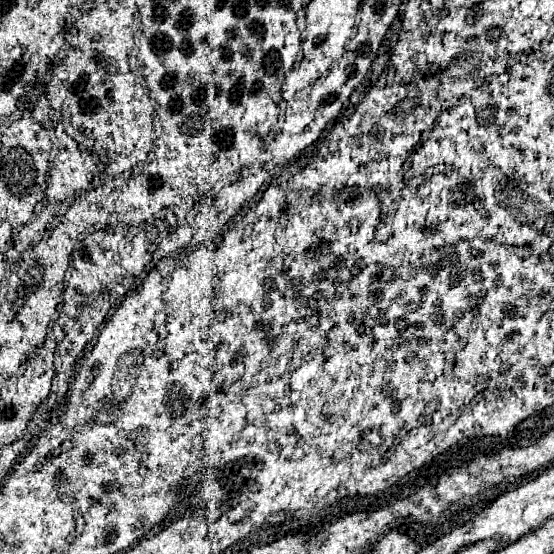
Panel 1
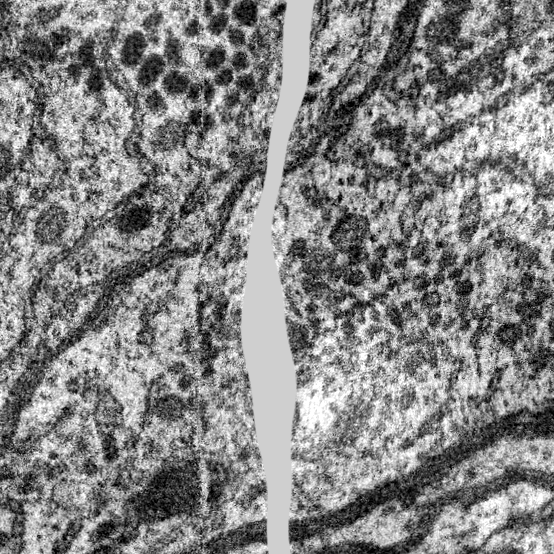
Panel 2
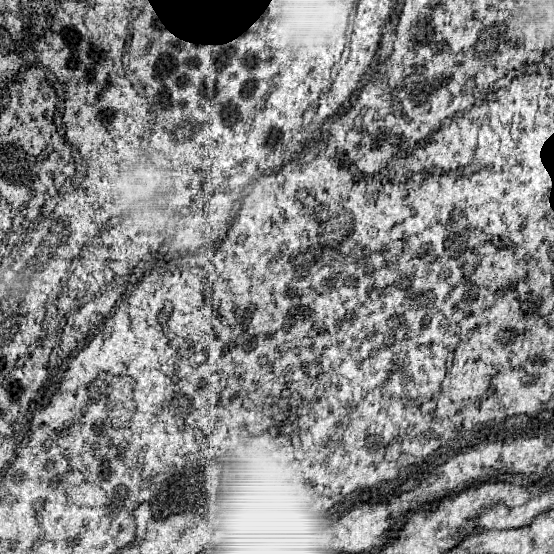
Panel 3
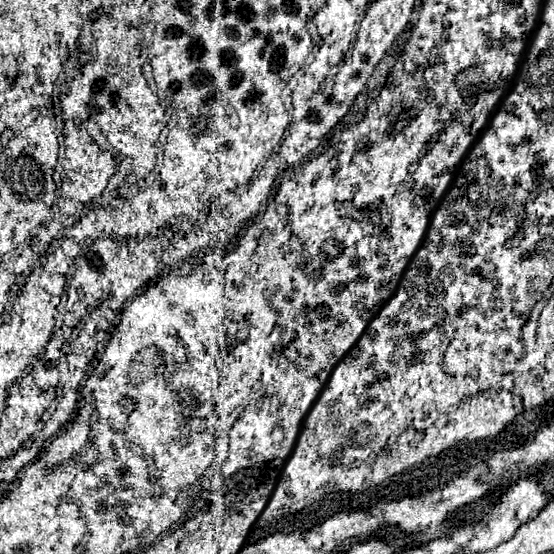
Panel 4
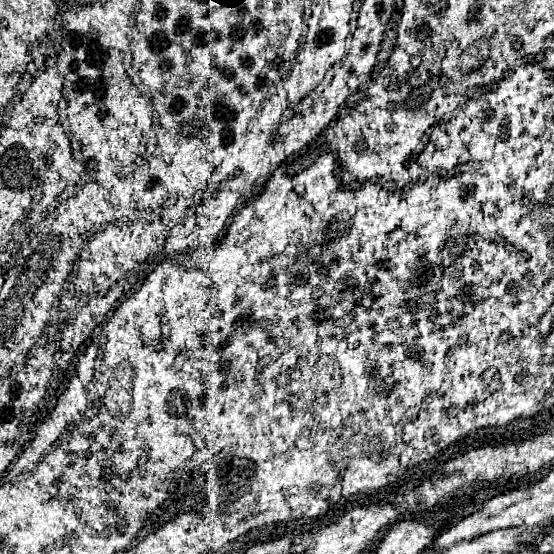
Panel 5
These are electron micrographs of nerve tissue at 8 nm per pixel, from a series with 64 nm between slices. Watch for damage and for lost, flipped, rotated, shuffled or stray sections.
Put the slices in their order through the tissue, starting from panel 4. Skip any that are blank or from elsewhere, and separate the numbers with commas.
4, 1, 5, 3, 2

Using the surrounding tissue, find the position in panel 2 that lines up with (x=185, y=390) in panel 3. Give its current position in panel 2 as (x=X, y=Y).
(x=171, y=390)

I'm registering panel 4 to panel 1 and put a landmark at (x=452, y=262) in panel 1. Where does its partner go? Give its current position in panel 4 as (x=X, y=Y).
(x=441, y=256)

